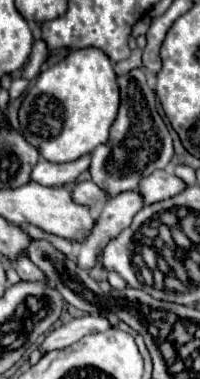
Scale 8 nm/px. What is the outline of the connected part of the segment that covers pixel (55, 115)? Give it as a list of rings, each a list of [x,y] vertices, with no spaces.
[[[81,48],[69,52],[63,60],[37,76],[19,108],[19,124],[25,140],[35,146],[43,158],[49,162],[71,162],[107,142],[117,108],[119,84],[109,56],[99,48]]]

